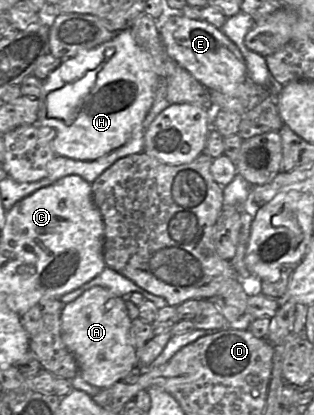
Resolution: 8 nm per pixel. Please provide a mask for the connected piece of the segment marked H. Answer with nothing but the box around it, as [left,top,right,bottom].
[33,29,158,160]

